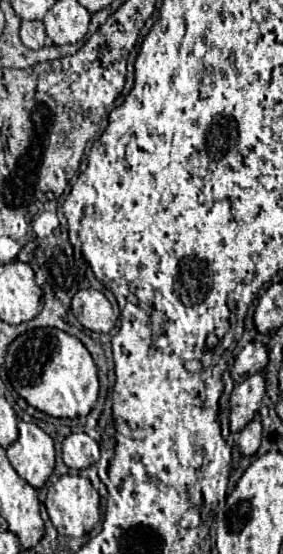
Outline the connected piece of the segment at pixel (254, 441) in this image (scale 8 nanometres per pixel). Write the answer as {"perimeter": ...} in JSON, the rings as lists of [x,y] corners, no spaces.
{"perimeter":[[[252,419],[240,433],[238,433],[238,449],[242,455],[254,455],[260,447],[262,439],[262,423],[258,419]]]}

